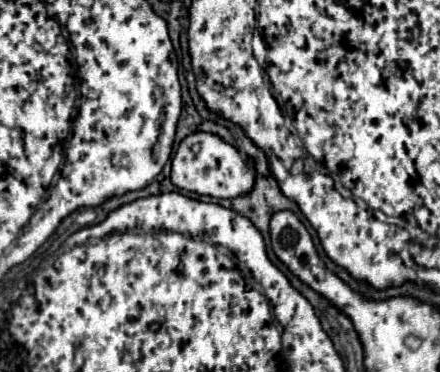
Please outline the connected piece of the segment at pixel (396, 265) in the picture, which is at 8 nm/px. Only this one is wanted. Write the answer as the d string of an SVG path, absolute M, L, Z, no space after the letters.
M305 165L303 173L291 175L281 183L281 191L299 205L303 215L315 227L327 257L345 267L355 279L365 279L377 289L401 285L403 281L411 279L411 275L405 275L405 265L399 257L399 251L405 245L401 241L401 229L377 221L373 213L359 209L353 199L345 199L335 191L333 179L329 175L319 173L311 165Z

